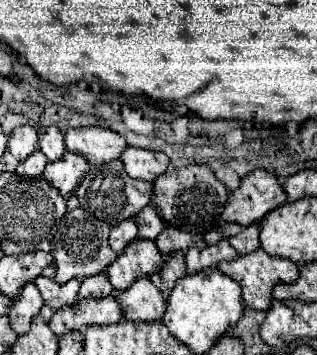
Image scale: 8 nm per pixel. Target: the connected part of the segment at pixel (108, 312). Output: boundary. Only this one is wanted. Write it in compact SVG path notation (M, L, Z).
M113 297L105 299L81 299L73 303L73 307L63 307L61 311L55 311L49 327L55 335L65 335L71 329L83 331L89 325L109 325L119 323L123 319L123 313Z

